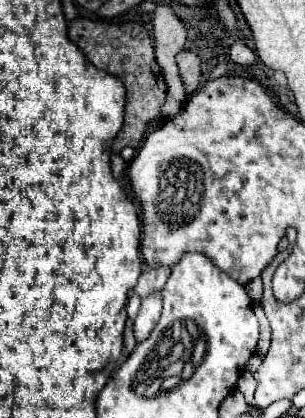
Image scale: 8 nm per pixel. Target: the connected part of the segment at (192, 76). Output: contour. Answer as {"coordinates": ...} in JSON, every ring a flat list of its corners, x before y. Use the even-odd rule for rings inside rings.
{"coordinates":[[179,52,177,66,179,66,179,76,183,80,187,94,197,92,201,86,201,62,199,62,199,58,191,52]]}

